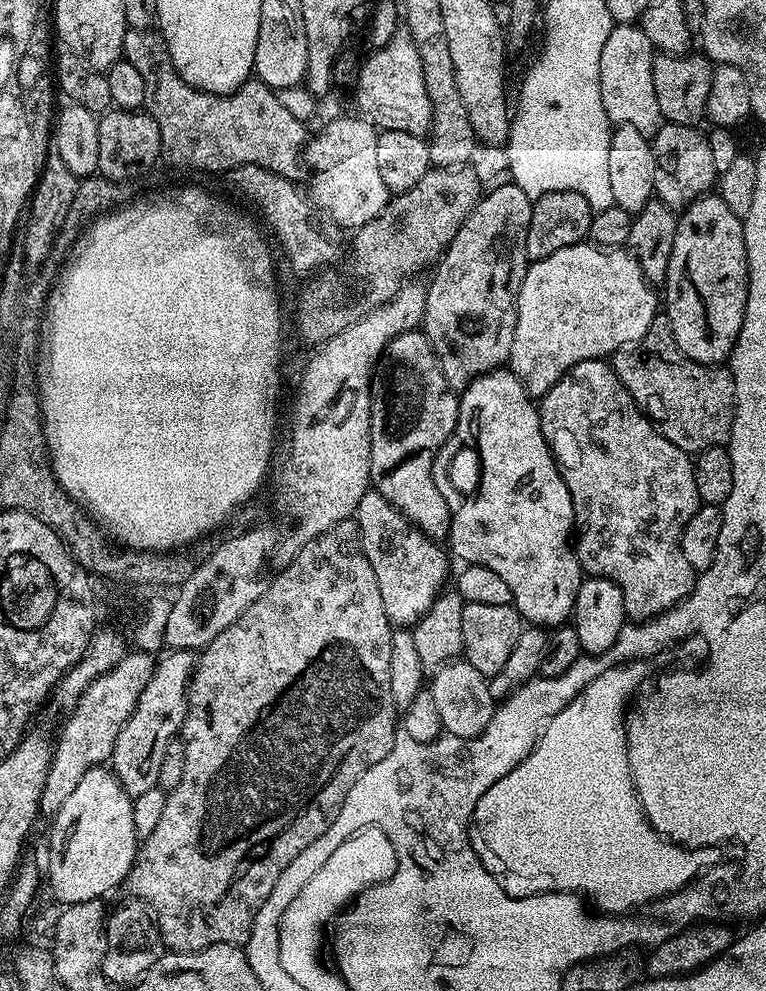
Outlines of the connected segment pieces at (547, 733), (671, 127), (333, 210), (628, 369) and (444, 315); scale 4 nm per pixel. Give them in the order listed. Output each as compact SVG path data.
M643 659L615 664L606 669L600 677L594 678L561 712L554 714L554 718L549 720L531 754L521 764L514 766L510 774L498 778L498 782L494 782L494 786L490 786L490 790L486 790L482 798L478 798L468 836L472 839L472 845L482 866L486 866L489 874L496 877L496 881L500 883L507 896L543 896L545 892L571 892L583 894L589 901L592 899L600 907L597 909L601 913L632 914L651 905L654 900L661 900L671 892L680 891L691 880L696 879L701 872L721 863L722 856L719 856L716 848L681 848L679 844L674 844L671 840L658 835L656 829L646 818L644 808L640 805L636 787L633 786L633 783L628 783L629 773L625 767L624 736L621 736L620 726L621 705L624 704L625 697L632 692L634 686L641 687L645 679L644 665L646 664Z
M661 123L651 137L650 143L654 154L655 199L661 200L670 210L683 210L693 204L697 198L713 191L718 174L710 158L708 137L696 126Z
M340 116L330 121L313 140L311 137L307 141L302 152L303 163L313 168L311 203L349 230L378 218L390 199L378 170L377 129L367 119L356 116Z
M667 319L653 320L650 330L645 336L637 340L635 344L625 347L619 352L613 352L610 363L618 374L622 386L626 386L626 390L630 390L634 402L659 428L660 433L670 442L674 442L674 446L678 446L683 452L689 454L699 454L705 452L707 448L727 445L736 413L736 391L734 390L732 369L728 366L699 364L686 358L686 354L682 354L682 350L678 350L678 346L674 342L674 334Z
M511 182L498 185L489 196L488 193L481 195L476 208L468 215L458 234L454 234L448 249L435 265L432 281L427 281L422 331L432 344L442 374L453 390L463 390L470 381L508 363L508 355L514 346L516 299L530 263L526 254L526 234L530 230L533 203L533 197Z

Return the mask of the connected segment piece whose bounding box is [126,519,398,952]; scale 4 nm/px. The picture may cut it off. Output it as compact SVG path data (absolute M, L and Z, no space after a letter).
M351 519L344 520L341 524L333 526L329 532L324 532L314 540L303 541L299 546L301 548L297 550L296 557L273 580L271 577L267 581L264 593L240 615L238 622L226 626L226 630L222 630L222 634L218 634L218 638L214 638L214 642L210 642L207 648L199 653L196 667L192 669L192 680L188 683L188 713L182 729L186 770L182 774L182 782L178 782L178 786L174 786L174 790L168 793L166 811L162 813L158 826L149 836L143 837L142 843L137 847L136 861L132 863L132 868L128 872L126 888L132 891L131 895L135 899L142 900L148 905L157 926L160 928L160 937L164 940L165 949L174 952L201 952L202 949L215 944L243 946L250 938L252 923L262 902L266 902L270 890L274 890L274 882L278 882L278 874L282 874L282 870L286 870L286 866L290 866L290 862L294 862L294 858L298 858L298 854L302 854L302 850L306 850L306 846L310 846L310 842L314 842L314 838L322 838L322 834L326 834L326 830L330 830L330 822L334 822L350 786L354 786L354 782L358 782L358 778L362 778L362 774L366 774L366 770L370 770L370 766L374 766L374 762L382 762L382 758L386 758L386 754L390 754L398 735L398 709L394 702L394 694L390 694L390 642L394 625L386 618L386 609L382 607L382 594L378 590L378 574L374 574L374 566L370 566L370 558L366 558L366 554L362 550L360 535L355 523Z

